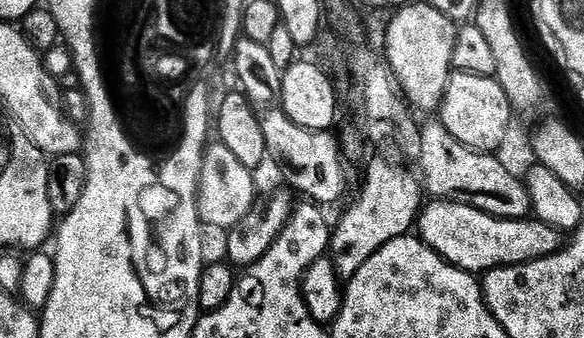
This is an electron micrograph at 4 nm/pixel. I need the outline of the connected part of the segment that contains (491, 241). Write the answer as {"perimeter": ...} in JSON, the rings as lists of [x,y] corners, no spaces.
{"perimeter":[[[434,199],[423,206],[416,220],[416,235],[423,243],[427,243],[441,259],[447,259],[453,267],[471,273],[485,273],[497,267],[511,267],[521,263],[531,263],[554,255],[564,246],[563,232],[544,225],[539,219],[501,219],[495,215],[484,213],[472,205],[454,203],[451,199]]]}

